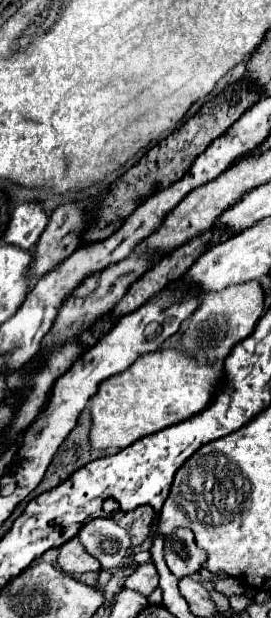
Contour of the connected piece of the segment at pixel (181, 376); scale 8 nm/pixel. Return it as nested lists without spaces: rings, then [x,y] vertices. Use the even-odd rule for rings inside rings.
[[[177,349],[145,353],[127,371],[101,381],[97,393],[89,399],[91,449],[123,449],[145,435],[181,423],[189,415],[197,415],[211,403],[219,381],[221,371],[213,371],[209,363],[197,365],[195,359]]]

